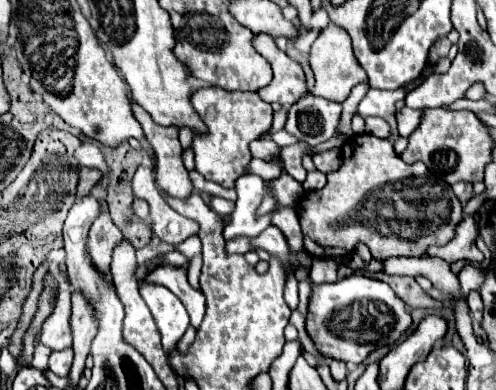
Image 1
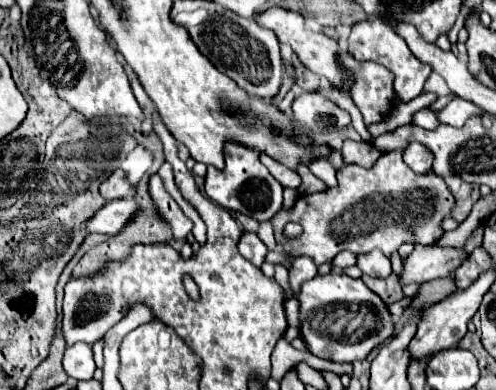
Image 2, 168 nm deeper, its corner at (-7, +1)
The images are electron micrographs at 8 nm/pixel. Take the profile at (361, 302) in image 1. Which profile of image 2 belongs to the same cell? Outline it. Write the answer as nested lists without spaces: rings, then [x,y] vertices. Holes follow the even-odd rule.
[[[345,273],[317,275],[303,283],[297,299],[301,303],[301,339],[309,353],[321,359],[333,363],[363,361],[373,347],[393,337],[395,325],[389,307],[363,283],[363,279],[353,279]]]

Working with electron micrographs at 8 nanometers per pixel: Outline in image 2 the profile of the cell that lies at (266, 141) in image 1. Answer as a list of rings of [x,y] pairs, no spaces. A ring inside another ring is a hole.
[[[261,153],[261,161],[269,167],[271,175],[273,175],[273,177],[283,185],[283,187],[293,187],[293,189],[297,189],[297,187],[299,187],[301,177],[299,177],[299,173],[297,173],[297,171],[293,171],[293,169],[289,169],[289,167],[285,167],[285,165],[283,165],[283,163],[279,163],[277,159],[269,157],[267,153]]]

